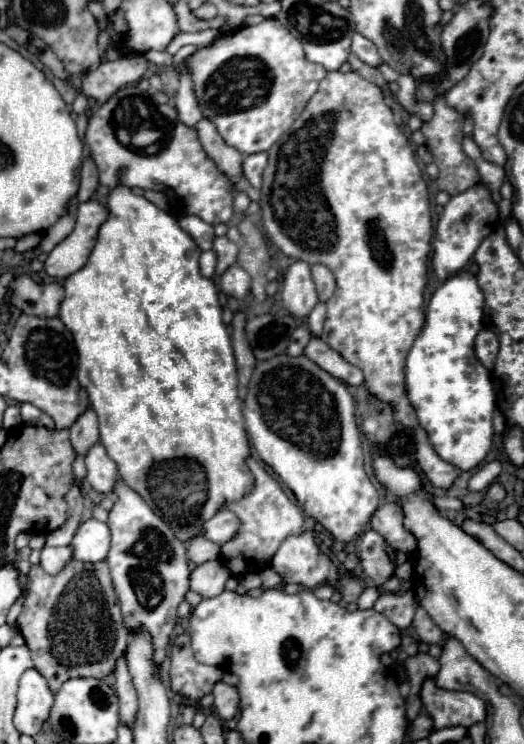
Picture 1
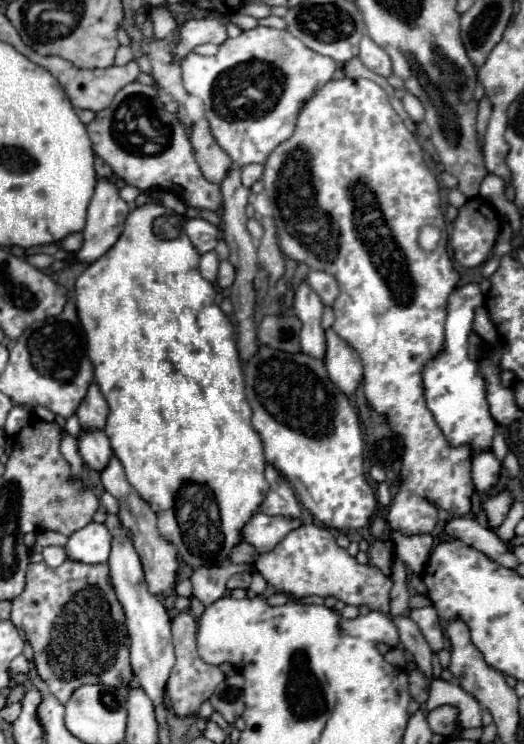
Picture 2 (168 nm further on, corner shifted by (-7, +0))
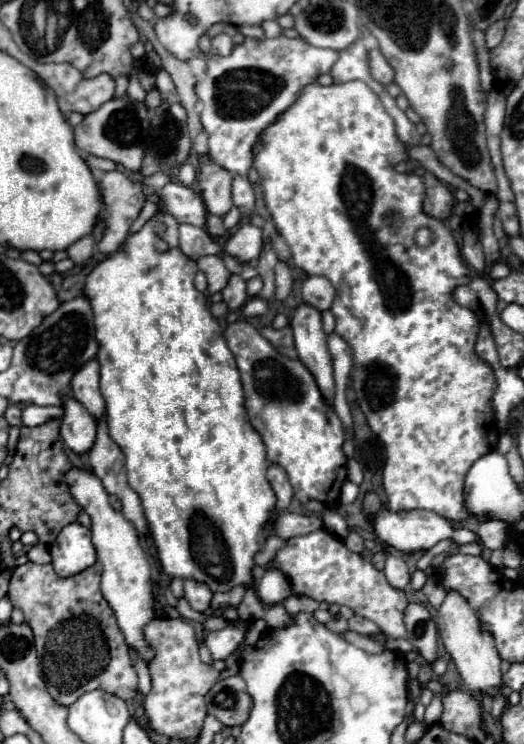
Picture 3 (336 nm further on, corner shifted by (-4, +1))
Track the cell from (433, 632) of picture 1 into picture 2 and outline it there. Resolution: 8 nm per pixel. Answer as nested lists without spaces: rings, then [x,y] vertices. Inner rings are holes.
[[[432,606],[416,608],[416,610],[410,612],[410,618],[418,624],[418,628],[422,630],[430,648],[434,652],[440,652],[444,648],[444,632],[442,632],[442,624],[440,624],[440,618],[438,618],[436,610]]]

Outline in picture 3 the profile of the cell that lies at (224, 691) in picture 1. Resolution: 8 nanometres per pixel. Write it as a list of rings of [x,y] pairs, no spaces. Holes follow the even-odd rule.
[[[235,675],[215,683],[205,697],[205,705],[209,715],[215,715],[227,727],[233,727],[243,725],[249,719],[253,701],[247,693],[245,681]]]

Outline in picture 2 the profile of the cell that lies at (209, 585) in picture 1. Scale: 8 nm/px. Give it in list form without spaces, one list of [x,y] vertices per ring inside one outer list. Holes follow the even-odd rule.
[[[224,564],[224,566],[200,566],[194,570],[190,582],[194,588],[194,596],[204,604],[210,606],[218,598],[226,594],[226,582],[232,574],[242,572],[244,566],[238,564]]]

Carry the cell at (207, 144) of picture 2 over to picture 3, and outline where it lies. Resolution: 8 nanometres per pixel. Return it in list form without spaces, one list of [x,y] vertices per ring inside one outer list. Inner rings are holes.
[[[201,159],[197,183],[199,183],[201,197],[209,215],[225,217],[231,211],[233,207],[231,181],[233,181],[233,173],[211,163],[209,159],[207,161]]]

